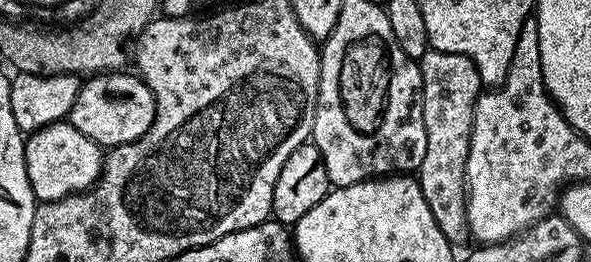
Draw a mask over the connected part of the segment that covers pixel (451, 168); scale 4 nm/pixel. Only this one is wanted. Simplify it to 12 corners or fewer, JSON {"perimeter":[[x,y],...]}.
{"perimeter":[[420,61],[426,152],[416,178],[451,245],[468,239],[476,65]]}

